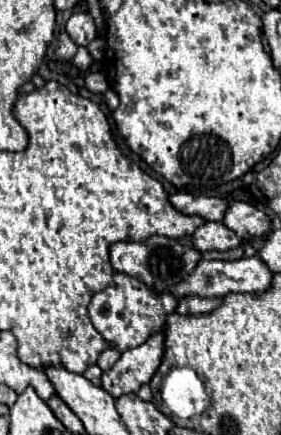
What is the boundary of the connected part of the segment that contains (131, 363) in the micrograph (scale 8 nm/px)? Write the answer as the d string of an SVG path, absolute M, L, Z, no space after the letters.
M161 328L145 344L129 348L117 360L117 364L103 372L101 386L113 396L119 398L129 392L137 392L143 384L147 384L157 372L165 352L165 330Z

